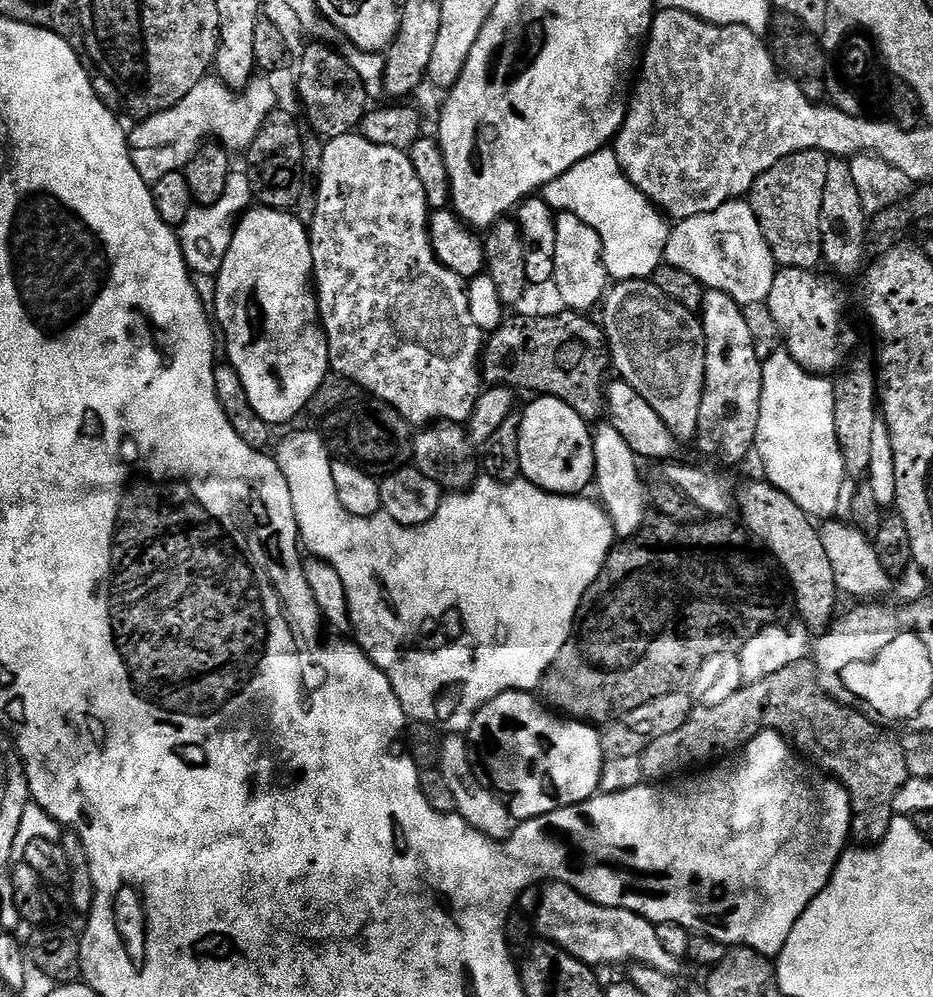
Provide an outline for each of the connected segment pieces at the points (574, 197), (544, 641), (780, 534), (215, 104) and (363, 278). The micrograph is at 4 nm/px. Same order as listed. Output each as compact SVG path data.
M611 147L590 154L554 178L542 190L542 199L557 213L574 214L595 230L604 247L604 268L613 281L649 279L664 263L669 221L628 181Z
M319 431L296 432L293 436L286 437L277 446L276 452L274 451L274 459L286 478L286 486L290 486L290 498L294 502L294 514L303 547L307 551L309 548L312 551L309 553L315 559L324 560L330 566L334 566L334 570L338 570L338 578L342 578L342 586L346 586L355 643L372 659L374 666L378 666L378 670L382 670L386 678L390 678L394 694L398 694L398 702L402 702L402 710L409 721L435 724L448 734L467 733L478 710L503 692L532 692L539 689L540 680L558 658L562 646L566 646L566 642L572 637L572 625L576 622L576 612L580 608L582 598L598 578L617 539L611 518L595 499L580 500L584 498L579 495L558 496L554 492L544 492L523 478L503 484L501 480L490 478L487 474L481 475L471 488L445 495L430 522L413 528L403 528L401 524L394 522L394 518L383 514L351 516L342 506L342 502L338 502L332 477L332 460L328 446Z
M759 478L760 480L752 480L749 482L748 485L745 486L744 489L739 489L738 492L738 512L740 508L740 516L744 521L742 521L743 527L747 529L749 533L753 537L756 536L758 539L761 540L762 543L765 544L767 551L771 553L771 555L775 556L776 561L780 563L781 569L794 593L794 608L795 611L798 613L800 611L800 616L802 619L805 620L806 623L809 624L812 628L820 628L819 630L824 630L829 627L833 623L834 615L832 616L832 611L836 608L836 598L838 598L838 591L836 589L835 584L835 574L834 574L834 566L831 564L830 559L826 556L826 549L824 546L822 546L822 538L820 537L820 529L817 527L817 525L814 523L813 517L808 516L805 514L805 512L800 509L799 506L796 505L796 503L793 502L792 499L789 498L782 490L778 490L774 487L773 484L768 483L767 479Z
M206 78L198 82L198 86L194 86L194 90L190 90L190 94L186 94L186 98L182 98L182 102L178 102L170 110L141 119L137 123L140 125L133 132L127 133L128 150L132 154L134 170L142 174L142 178L149 186L154 185L158 182L158 178L166 178L166 174L174 174L184 169L190 162L190 158L194 158L194 154L209 137L215 138L233 153L243 153L254 142L258 130L262 130L268 115L278 108L276 92L272 89L271 82L260 79L253 78L243 90L237 90L228 88L219 78Z
M359 134L339 136L327 141L320 153L318 169L320 184L315 185L316 213L310 225L312 237L312 275L314 291L320 306L320 322L324 326L324 337L328 340L328 362L331 371L345 380L352 380L369 397L391 406L404 415L404 419L413 426L431 426L437 422L464 424L469 421L482 393L481 353L485 350L486 334L474 322L470 314L470 302L465 281L446 266L440 264L431 246L428 236L430 209L426 190L414 174L411 155L403 148L378 146Z

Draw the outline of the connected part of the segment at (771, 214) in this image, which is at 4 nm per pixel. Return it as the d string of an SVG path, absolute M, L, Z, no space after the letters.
M812 148L805 152L795 152L782 158L766 174L762 174L754 182L750 193L750 203L758 222L762 226L762 234L774 254L780 268L815 269L822 260L822 234L820 219L822 218L822 190L826 190L826 166L830 157L827 152L815 152Z

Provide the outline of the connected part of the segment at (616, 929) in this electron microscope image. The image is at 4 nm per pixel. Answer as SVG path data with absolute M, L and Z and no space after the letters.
M549 883L540 893L540 904L534 915L534 928L540 932L545 941L556 944L562 950L566 950L574 958L578 958L583 964L597 966L596 964L645 964L651 968L657 968L669 974L679 973L682 967L681 961L675 960L666 950L662 950L662 942L658 942L656 925L651 920L642 918L633 912L627 912L621 908L607 908L601 904L595 904L588 900L578 890L574 890L569 884Z

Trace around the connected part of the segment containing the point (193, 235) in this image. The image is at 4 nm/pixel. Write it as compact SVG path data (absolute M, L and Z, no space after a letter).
M233 171L226 182L226 194L218 198L218 202L193 207L192 212L186 218L186 222L180 225L178 235L180 249L184 260L188 263L193 273L215 277L220 271L222 262L226 258L226 250L230 250L230 242L236 233L236 221L248 211L253 203L252 181L249 180L247 171Z

